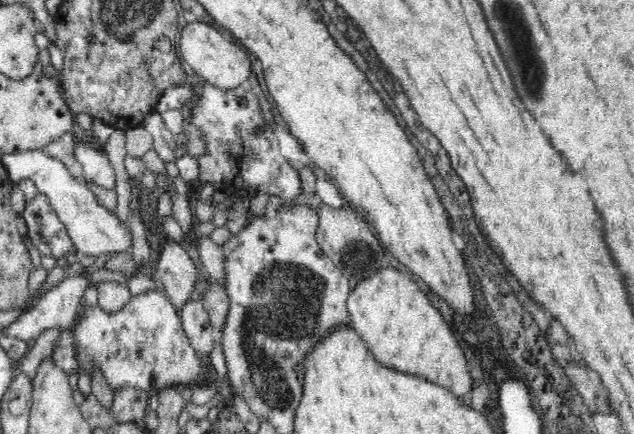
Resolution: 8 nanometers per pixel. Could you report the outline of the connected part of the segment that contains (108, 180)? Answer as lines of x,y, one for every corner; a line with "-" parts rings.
75,142
75,158
82,168
82,179
90,180
101,188
115,189
115,170
108,155
89,144

